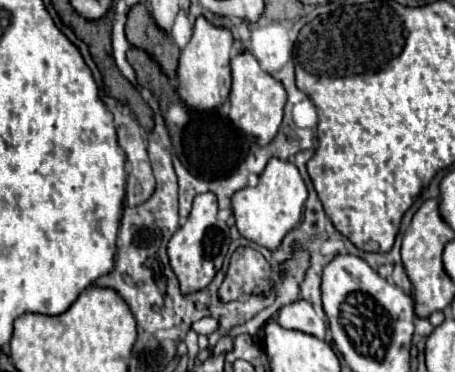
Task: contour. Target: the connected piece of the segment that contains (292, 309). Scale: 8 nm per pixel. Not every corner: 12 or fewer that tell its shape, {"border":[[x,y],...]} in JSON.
{"border":[[303,299],[281,307],[277,321],[285,329],[323,339],[325,319]]}

